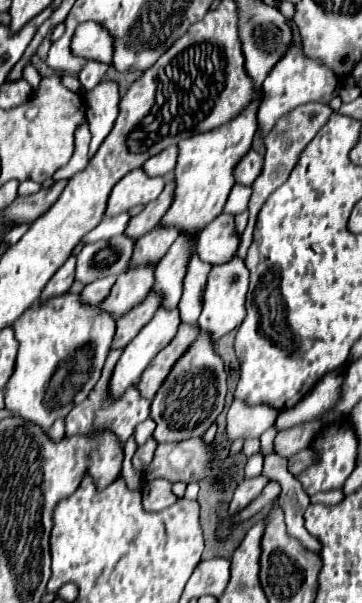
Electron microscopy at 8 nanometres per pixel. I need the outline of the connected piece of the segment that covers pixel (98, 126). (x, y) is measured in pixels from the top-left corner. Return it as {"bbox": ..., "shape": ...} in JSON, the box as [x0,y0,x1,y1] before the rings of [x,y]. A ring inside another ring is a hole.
{"bbox":[86,81,118,159],"shape":[[[106,81],[96,85],[92,91],[86,93],[86,119],[90,123],[90,133],[92,133],[92,141],[90,141],[90,151],[88,157],[92,159],[98,151],[98,147],[102,145],[102,141],[106,139],[106,135],[112,131],[114,121],[118,117],[118,85],[114,81]]]}

